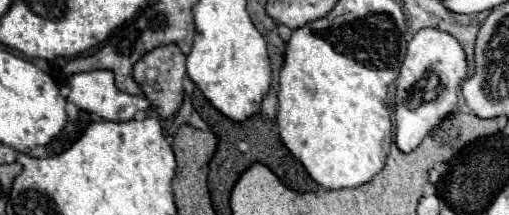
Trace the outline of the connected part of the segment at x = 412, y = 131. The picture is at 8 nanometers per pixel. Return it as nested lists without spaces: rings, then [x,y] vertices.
[[[421,28],[407,46],[401,74],[397,80],[395,98],[395,144],[401,152],[415,150],[421,140],[435,128],[445,116],[457,108],[457,92],[467,78],[465,50],[455,36],[439,28]]]

